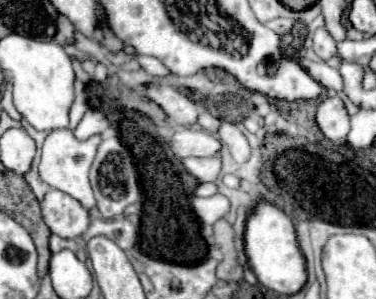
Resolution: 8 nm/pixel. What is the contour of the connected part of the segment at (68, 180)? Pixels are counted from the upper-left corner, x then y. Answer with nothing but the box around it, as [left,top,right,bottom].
[39,129,101,209]

